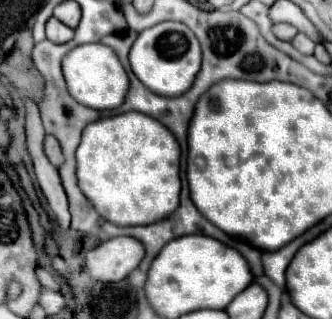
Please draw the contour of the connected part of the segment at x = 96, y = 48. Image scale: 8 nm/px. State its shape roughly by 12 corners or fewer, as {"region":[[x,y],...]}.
{"region":[[102,43],[62,59],[68,93],[98,111],[116,109],[128,75]]}

